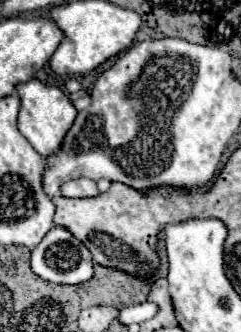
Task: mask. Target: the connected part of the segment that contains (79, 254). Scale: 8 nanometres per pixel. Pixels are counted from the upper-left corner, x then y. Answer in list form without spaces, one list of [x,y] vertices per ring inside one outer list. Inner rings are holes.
[[[54,226],[44,236],[44,240],[32,250],[30,264],[32,264],[32,272],[36,276],[40,276],[48,282],[56,282],[56,284],[82,284],[82,282],[90,280],[94,274],[94,262],[92,262],[90,250],[64,226]]]

